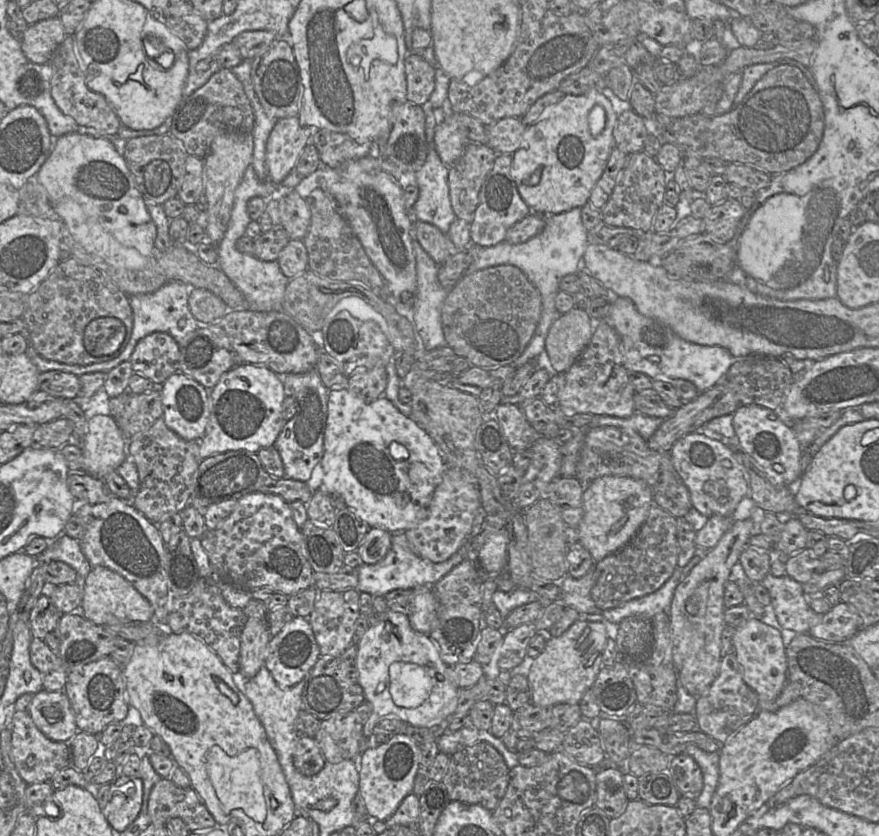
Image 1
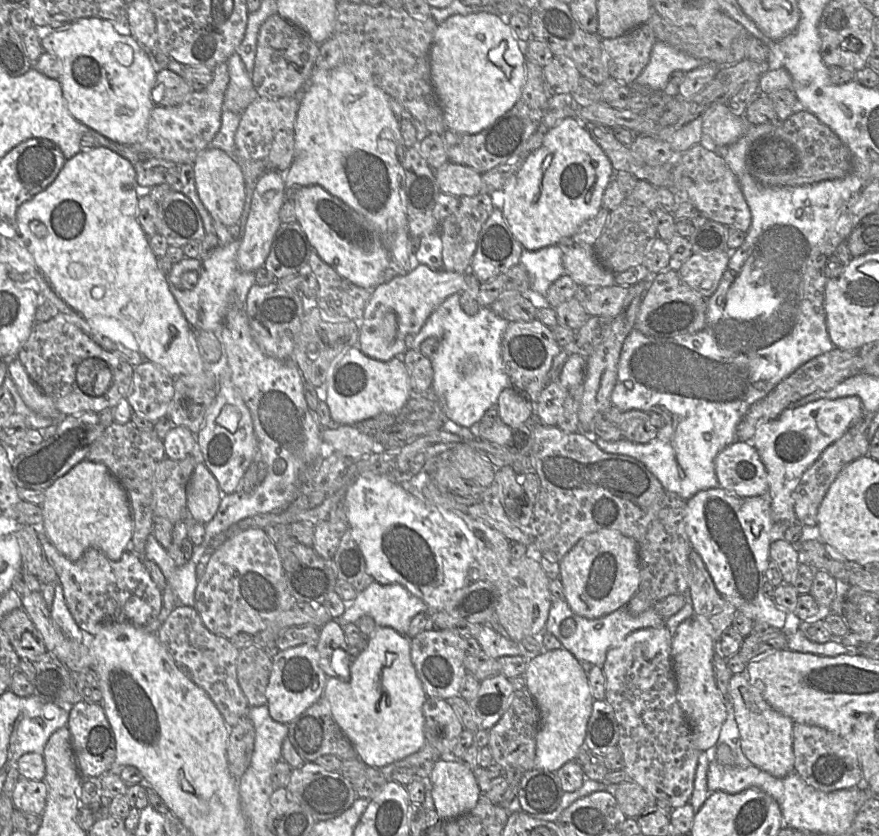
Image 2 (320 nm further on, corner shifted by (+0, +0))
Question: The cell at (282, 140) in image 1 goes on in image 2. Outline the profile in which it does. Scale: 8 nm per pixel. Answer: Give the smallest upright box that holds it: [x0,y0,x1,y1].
[237,171,287,272]

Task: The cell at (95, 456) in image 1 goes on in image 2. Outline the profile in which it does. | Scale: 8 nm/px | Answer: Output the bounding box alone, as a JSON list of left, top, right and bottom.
[41,459,133,561]

